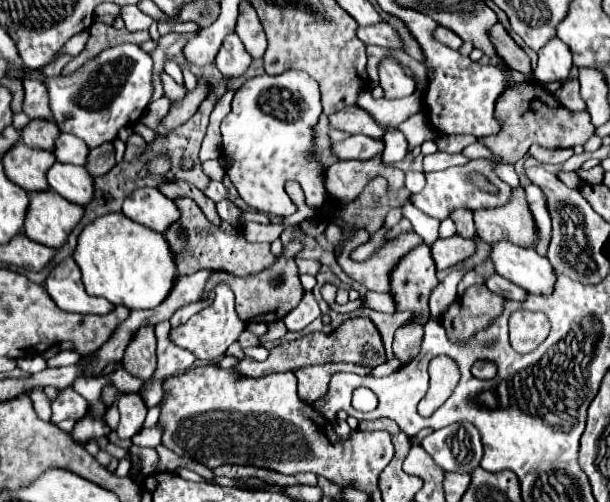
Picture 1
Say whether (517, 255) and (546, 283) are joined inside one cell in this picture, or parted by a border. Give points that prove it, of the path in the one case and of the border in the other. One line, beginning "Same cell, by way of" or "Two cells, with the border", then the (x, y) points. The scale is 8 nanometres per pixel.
Same cell, by way of (533, 269)

